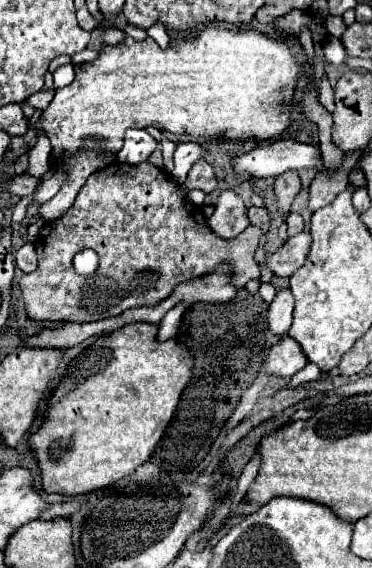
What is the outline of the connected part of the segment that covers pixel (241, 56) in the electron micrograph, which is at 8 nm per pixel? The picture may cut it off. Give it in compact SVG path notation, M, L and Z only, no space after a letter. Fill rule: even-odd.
M207 26L199 30L197 38L171 42L167 50L161 50L153 38L137 42L133 38L125 38L119 46L105 46L99 52L99 58L91 64L75 64L75 80L55 90L55 98L49 108L43 112L37 128L47 134L51 140L53 164L69 170L69 180L61 186L61 190L39 208L43 220L61 218L73 204L77 192L85 184L85 180L103 168L101 156L95 152L81 152L81 140L87 136L105 138L109 142L107 150L117 154L123 146L123 136L127 128L145 128L153 126L169 132L189 132L197 136L227 136L231 140L247 140L259 138L269 140L281 134L291 118L289 104L293 96L293 88L297 82L297 74L301 72L297 56L287 48L287 44L279 40L271 40L265 34L253 30L235 30L223 26Z

